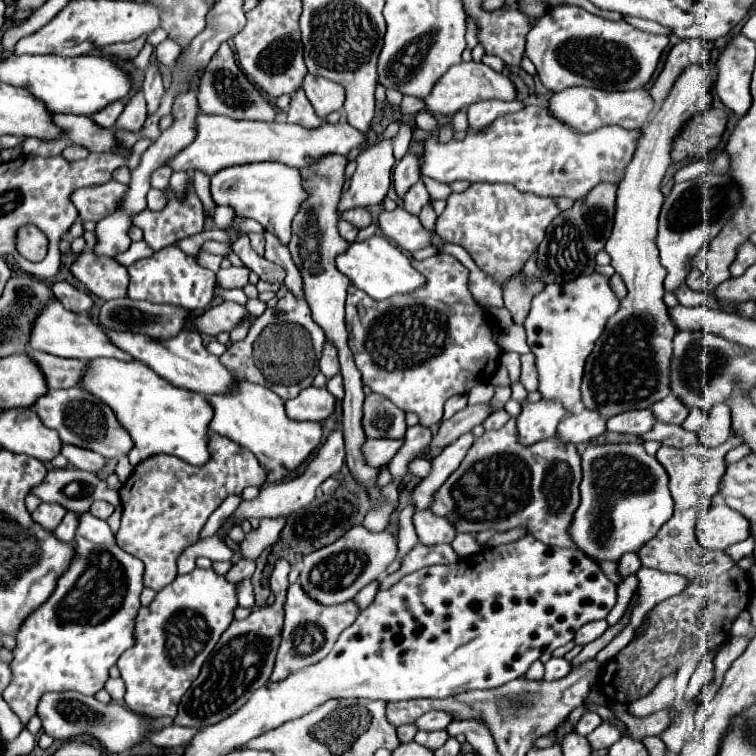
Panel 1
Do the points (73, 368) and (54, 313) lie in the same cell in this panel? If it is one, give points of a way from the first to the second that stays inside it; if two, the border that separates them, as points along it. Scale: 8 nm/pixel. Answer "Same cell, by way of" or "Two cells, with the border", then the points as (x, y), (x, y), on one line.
Two cells, with the border (30, 349), (34, 351), (43, 351), (44, 353), (49, 353), (50, 355), (55, 355), (58, 357), (81, 359), (82, 361), (86, 362)

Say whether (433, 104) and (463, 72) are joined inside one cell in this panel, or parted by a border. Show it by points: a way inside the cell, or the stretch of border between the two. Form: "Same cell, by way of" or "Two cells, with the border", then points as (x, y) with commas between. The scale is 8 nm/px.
Same cell, by way of (453, 90)

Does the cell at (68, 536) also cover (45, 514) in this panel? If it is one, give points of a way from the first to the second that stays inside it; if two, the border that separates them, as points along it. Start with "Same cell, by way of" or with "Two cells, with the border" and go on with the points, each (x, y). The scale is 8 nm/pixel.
Two cells, with the border (54, 532), (57, 529), (57, 526), (60, 525), (60, 523), (62, 522), (62, 519), (64, 519), (67, 511)

